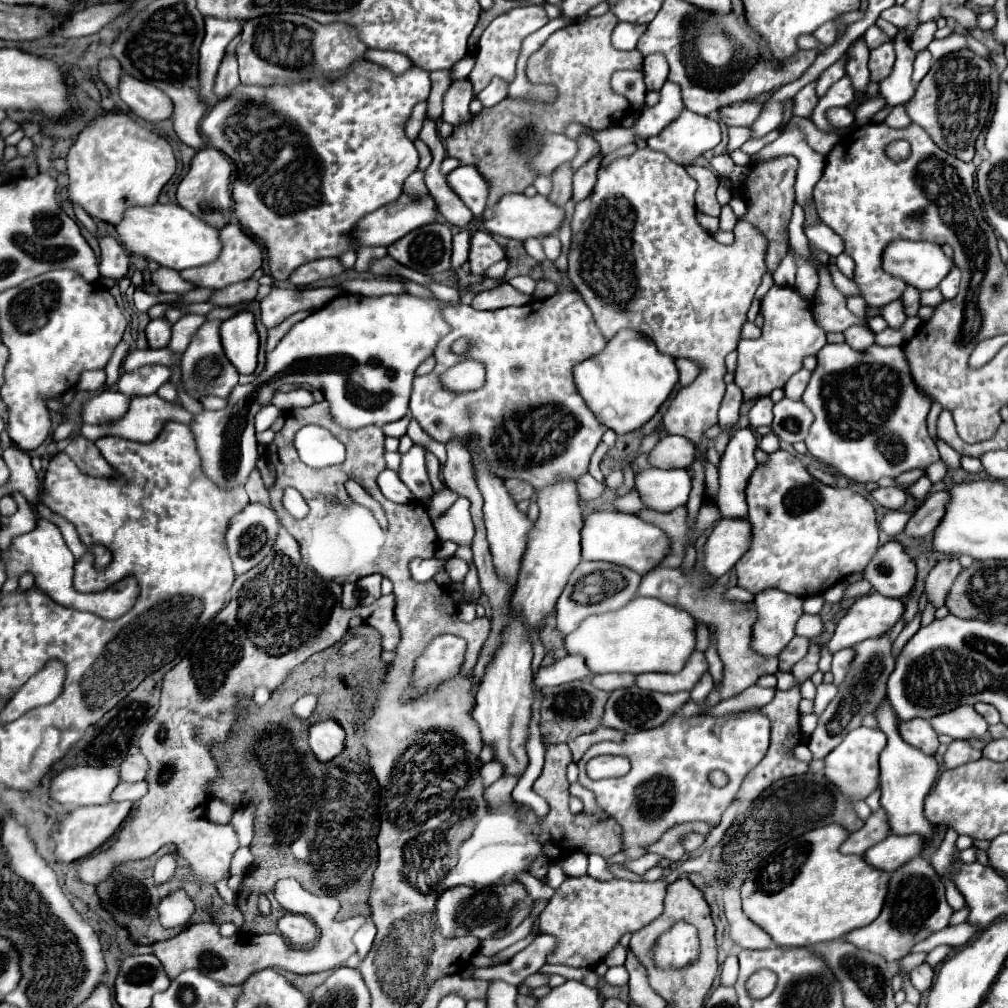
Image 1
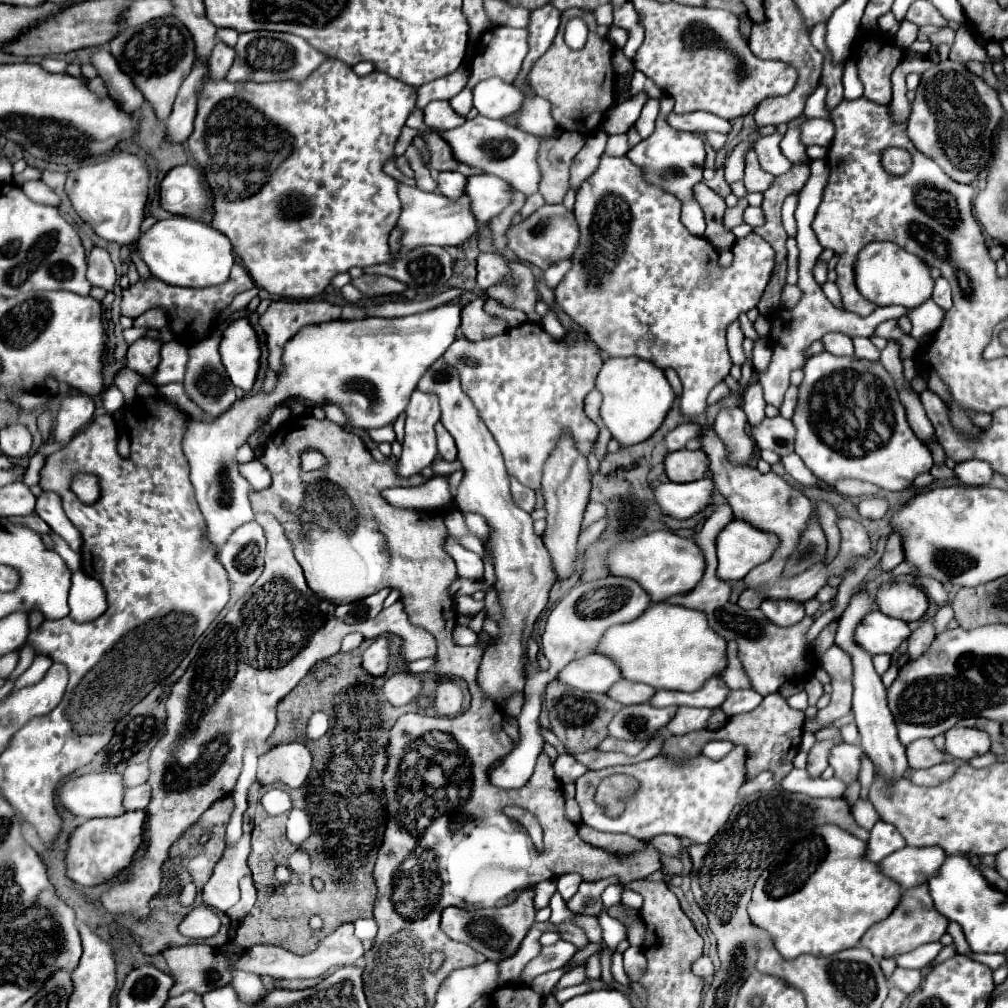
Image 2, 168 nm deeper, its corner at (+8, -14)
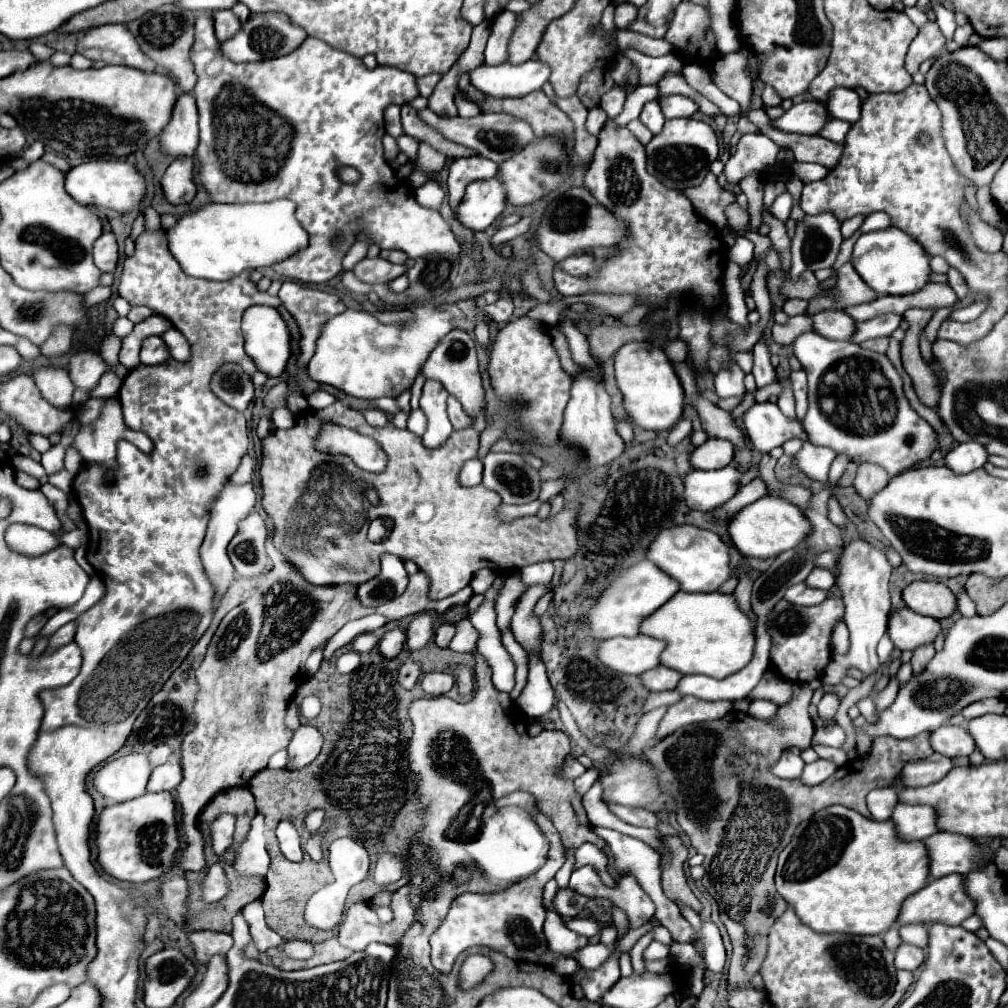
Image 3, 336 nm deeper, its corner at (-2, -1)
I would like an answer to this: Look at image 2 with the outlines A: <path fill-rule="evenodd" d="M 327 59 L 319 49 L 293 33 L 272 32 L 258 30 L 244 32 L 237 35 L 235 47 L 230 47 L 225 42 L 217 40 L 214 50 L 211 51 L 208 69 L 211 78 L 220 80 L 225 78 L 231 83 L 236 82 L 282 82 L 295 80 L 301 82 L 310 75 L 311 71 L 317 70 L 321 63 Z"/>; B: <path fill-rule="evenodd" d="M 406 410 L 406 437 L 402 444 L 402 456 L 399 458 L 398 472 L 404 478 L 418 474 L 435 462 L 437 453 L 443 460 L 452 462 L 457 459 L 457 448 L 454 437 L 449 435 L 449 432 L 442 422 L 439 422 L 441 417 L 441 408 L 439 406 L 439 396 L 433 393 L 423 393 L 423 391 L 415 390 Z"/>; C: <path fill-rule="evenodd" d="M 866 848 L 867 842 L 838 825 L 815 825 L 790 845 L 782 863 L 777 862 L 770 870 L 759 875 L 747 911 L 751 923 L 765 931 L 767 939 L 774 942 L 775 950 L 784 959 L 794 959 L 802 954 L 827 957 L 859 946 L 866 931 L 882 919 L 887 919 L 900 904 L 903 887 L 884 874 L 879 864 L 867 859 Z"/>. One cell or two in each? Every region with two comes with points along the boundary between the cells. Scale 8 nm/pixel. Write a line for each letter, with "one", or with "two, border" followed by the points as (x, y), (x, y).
A: two, border (233, 47), (235, 56), (225, 77)
B: two, border (438, 421), (434, 426), (437, 452)
C: one

